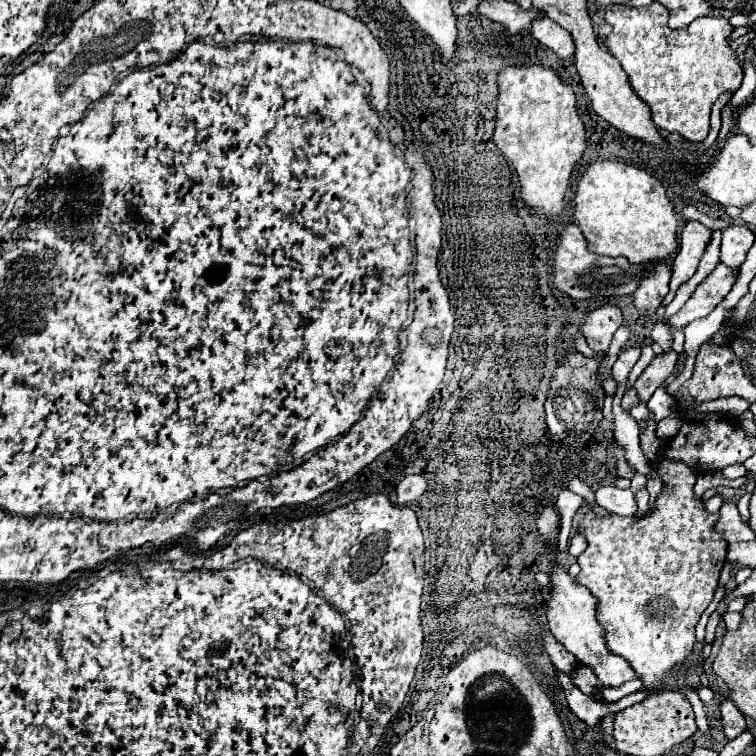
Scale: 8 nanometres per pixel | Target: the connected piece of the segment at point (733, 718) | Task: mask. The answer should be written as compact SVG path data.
M730 697L720 699L720 713L722 713L722 727L728 739L736 739L740 733L746 731L746 717L740 709L732 703Z

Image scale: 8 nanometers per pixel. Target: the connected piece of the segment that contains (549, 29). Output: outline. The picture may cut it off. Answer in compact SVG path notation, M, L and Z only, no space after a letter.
M546 17L542 21L536 21L532 25L532 37L544 47L552 49L560 59L568 59L568 61L574 59L576 51L574 51L572 35L562 27L558 27L558 23L554 23L552 19Z

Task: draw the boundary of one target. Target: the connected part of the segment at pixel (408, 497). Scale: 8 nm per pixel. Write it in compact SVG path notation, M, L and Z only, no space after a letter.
M408 475L404 477L398 487L396 487L396 503L398 505L406 505L406 503L412 503L416 501L428 487L428 479L424 475Z

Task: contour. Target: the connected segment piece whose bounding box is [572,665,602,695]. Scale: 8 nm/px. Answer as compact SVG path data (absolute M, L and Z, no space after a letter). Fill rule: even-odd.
M584 665L578 667L578 671L576 671L576 675L572 677L572 681L574 681L574 685L578 685L586 695L590 695L596 687L602 687L600 681L596 681L596 675L594 675L588 667L584 667Z

